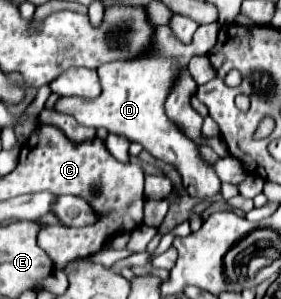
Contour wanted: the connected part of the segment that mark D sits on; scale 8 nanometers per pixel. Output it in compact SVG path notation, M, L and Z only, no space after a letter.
M204 24L196 30L194 40L190 44L182 44L168 26L156 26L152 34L152 48L140 58L128 60L128 62L106 62L98 68L100 82L102 82L102 94L98 98L62 98L56 104L58 112L72 114L78 124L82 126L94 126L94 128L106 128L108 132L116 132L126 136L132 142L140 142L144 150L148 150L156 160L168 162L176 168L176 172L182 178L182 186L186 192L194 198L210 198L220 192L220 178L216 176L212 164L202 160L202 154L198 146L192 140L186 140L184 134L168 120L164 114L164 102L168 98L168 92L178 80L178 74L188 66L188 60L192 56L204 56L208 54L208 48L216 44L220 24Z

